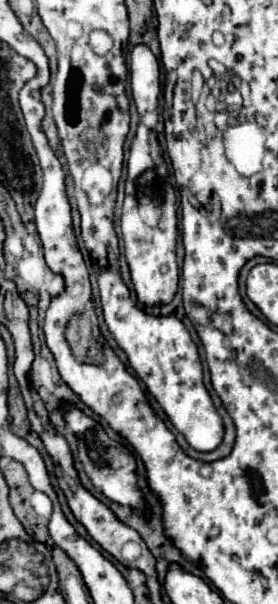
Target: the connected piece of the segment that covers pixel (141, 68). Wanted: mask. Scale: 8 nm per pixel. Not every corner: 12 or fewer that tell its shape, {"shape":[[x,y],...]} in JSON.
{"shape":[[148,46],[130,54],[130,88],[140,114],[156,110],[160,66]]}

